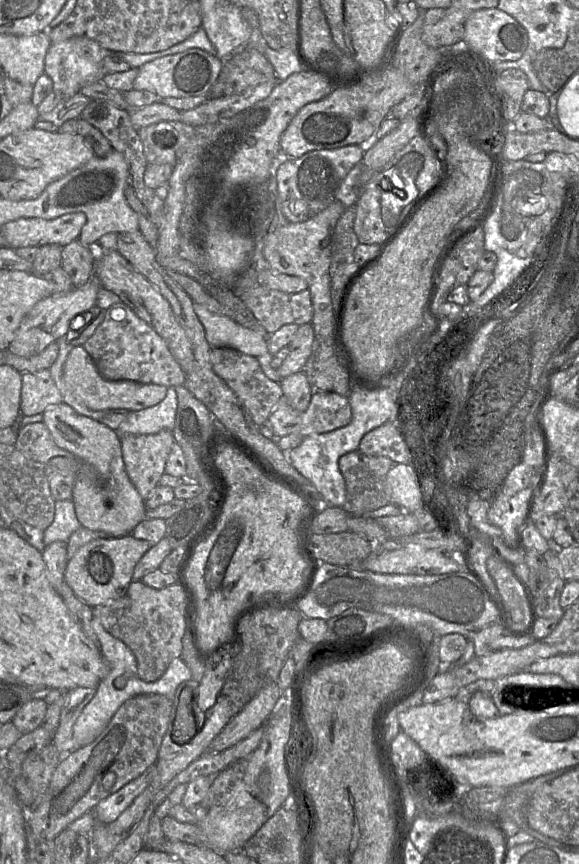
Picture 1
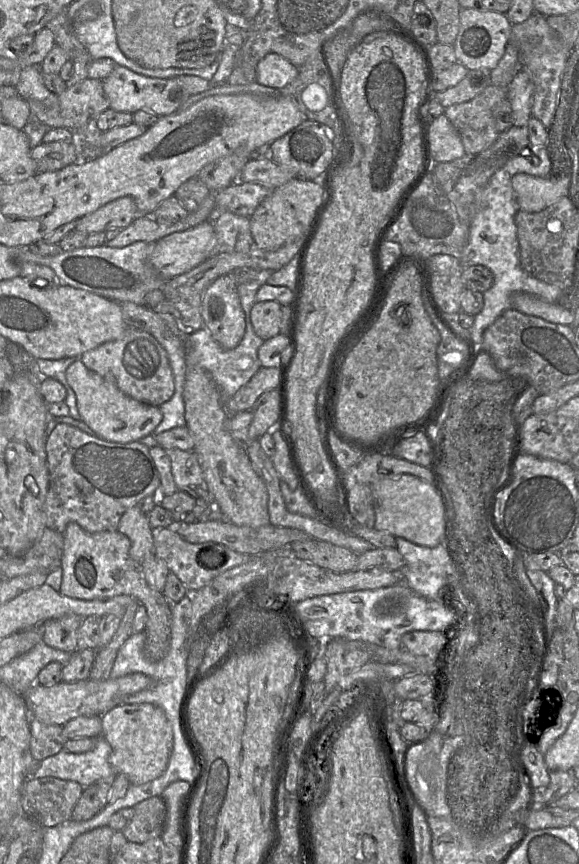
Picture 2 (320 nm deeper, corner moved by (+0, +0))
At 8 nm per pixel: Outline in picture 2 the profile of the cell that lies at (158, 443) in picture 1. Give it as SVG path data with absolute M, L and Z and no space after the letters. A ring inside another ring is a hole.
M138 506L129 508L121 517L117 530L126 535L131 543L130 557L140 564L154 553L153 529L149 524L148 515Z

